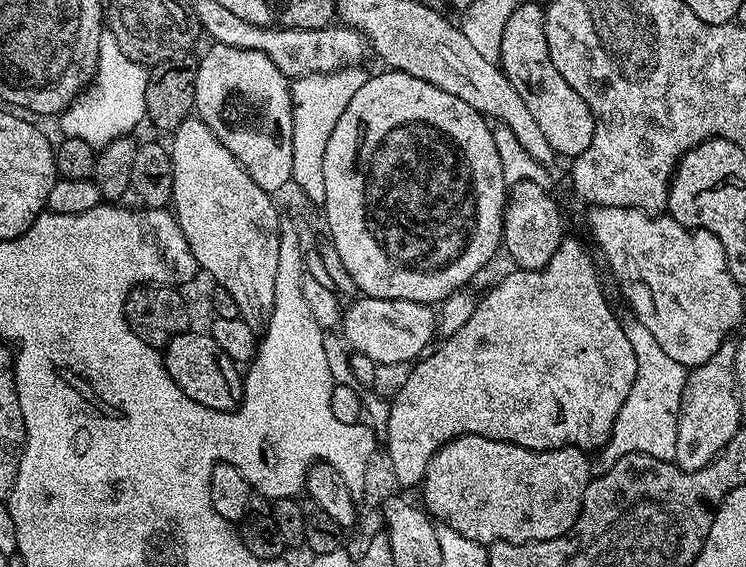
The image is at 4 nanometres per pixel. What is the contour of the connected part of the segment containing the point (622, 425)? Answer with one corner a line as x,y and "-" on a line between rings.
638,322
624,324
626,334
630,338
630,346
634,346
634,354
638,362
638,374
634,378
634,386
630,386
630,394
626,394
626,402
622,402
622,410
618,410
618,418
614,418
614,430
610,438
599,449
594,464
600,472
610,470
618,458
631,452
650,454
659,460
675,461
676,443
678,442
678,414
682,402
682,390
686,369
662,346
658,346
654,334
646,330

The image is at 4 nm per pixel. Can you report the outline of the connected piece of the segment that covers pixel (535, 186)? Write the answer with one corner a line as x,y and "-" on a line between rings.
523,180
511,185
506,192
504,206
503,251
513,260
520,270
544,268
554,258
560,241
565,239
564,220
560,217
560,208
556,200
543,188
540,180

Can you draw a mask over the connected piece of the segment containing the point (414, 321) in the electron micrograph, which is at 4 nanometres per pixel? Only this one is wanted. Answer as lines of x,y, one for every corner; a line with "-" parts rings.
366,295
356,299
360,300
354,301
349,308
347,305
342,312
342,336
352,352
366,354
366,358
374,358
380,365
407,365
425,355
436,332
436,316
432,313
435,311
429,305

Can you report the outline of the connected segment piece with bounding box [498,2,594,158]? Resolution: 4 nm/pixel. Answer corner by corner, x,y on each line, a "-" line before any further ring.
517,3
514,14
510,14
506,22
506,30
502,30
498,63
510,86
518,90
530,114
534,114
534,122
538,122
542,134
546,134
546,142
550,142
553,153
557,157
580,156
594,138
594,118
590,114
590,106
574,94
570,82
566,82
566,78
554,70
554,62
550,62
544,33
544,8
541,5

